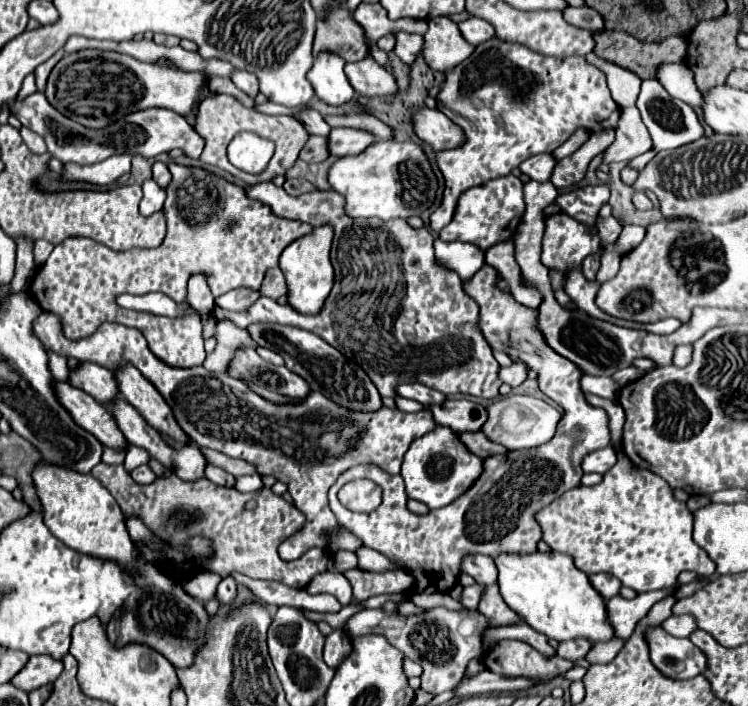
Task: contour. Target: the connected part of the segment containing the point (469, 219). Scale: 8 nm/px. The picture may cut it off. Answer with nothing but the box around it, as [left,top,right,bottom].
[440,175,525,249]

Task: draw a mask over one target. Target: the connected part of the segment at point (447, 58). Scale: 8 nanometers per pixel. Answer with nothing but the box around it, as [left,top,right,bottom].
[422,17,474,73]

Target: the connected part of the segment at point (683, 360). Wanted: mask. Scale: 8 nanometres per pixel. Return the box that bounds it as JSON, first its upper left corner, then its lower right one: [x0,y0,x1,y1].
[674,345,692,367]

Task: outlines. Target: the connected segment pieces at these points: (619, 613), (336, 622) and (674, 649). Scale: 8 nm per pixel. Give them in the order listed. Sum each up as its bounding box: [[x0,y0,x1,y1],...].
[[606,591,670,639],[302,603,360,629],[648,627,706,679]]

